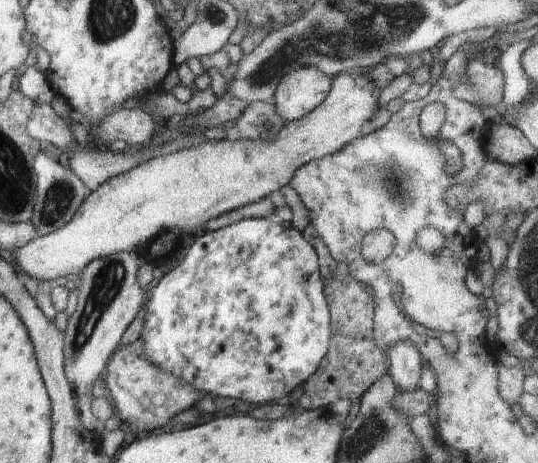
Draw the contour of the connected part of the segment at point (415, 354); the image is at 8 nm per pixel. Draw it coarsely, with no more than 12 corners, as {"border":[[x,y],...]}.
{"border":[[406,341],[389,348],[389,375],[405,393],[420,388],[423,362]]}

